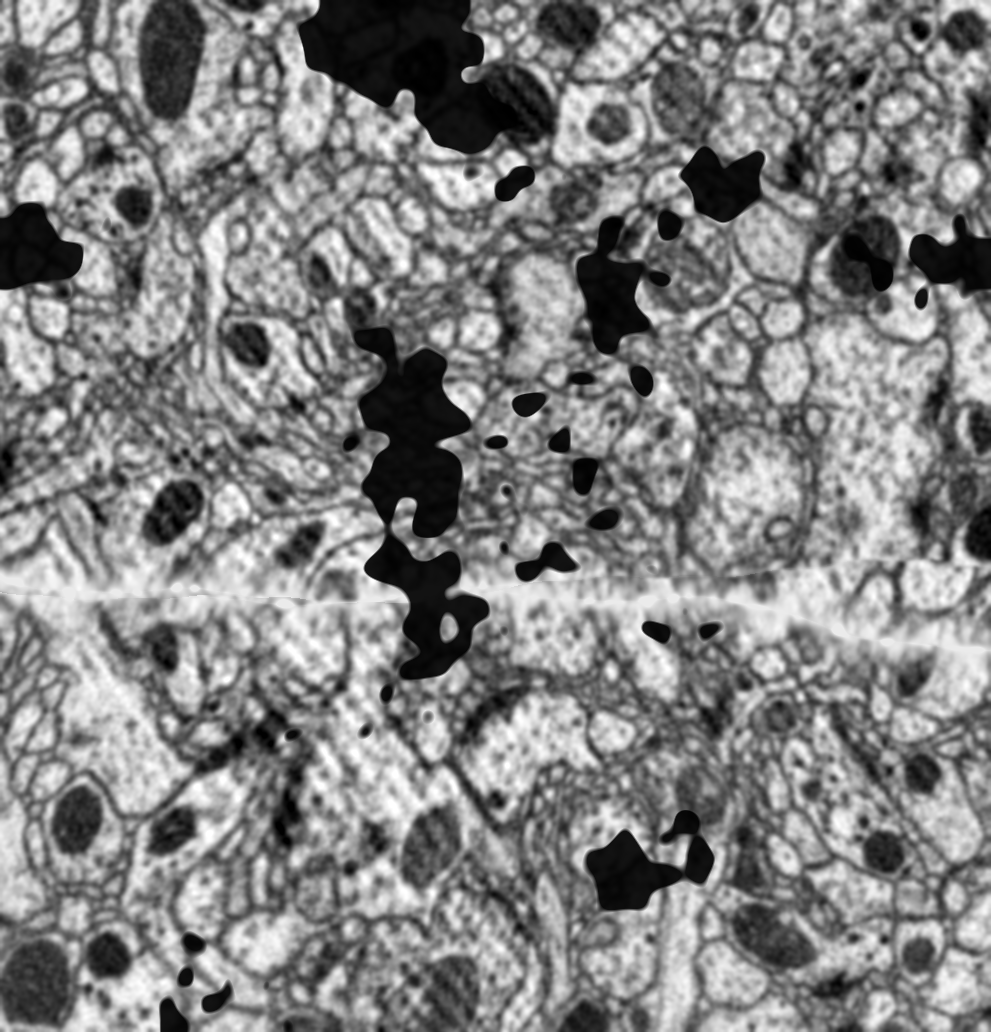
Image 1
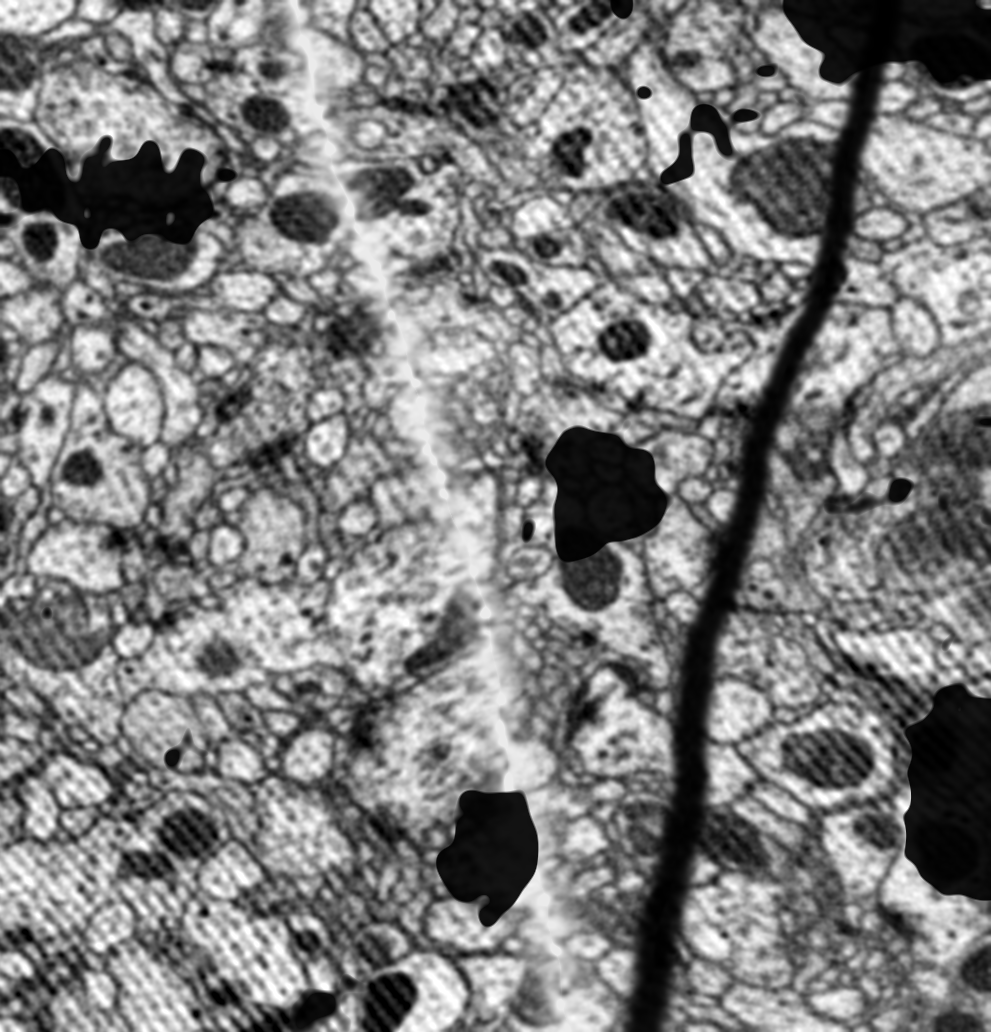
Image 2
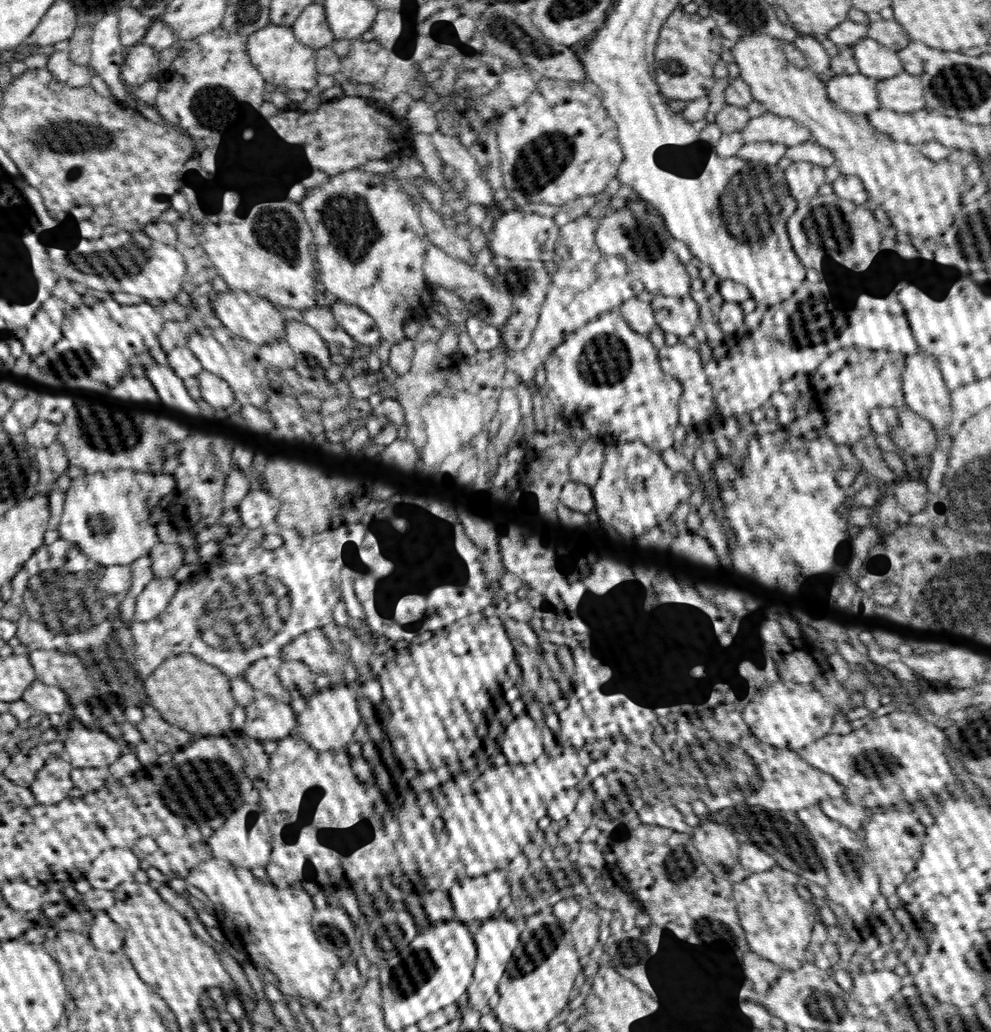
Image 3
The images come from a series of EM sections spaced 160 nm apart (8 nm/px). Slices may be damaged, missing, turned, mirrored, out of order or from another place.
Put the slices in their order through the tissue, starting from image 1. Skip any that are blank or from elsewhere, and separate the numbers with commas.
1, 3, 2

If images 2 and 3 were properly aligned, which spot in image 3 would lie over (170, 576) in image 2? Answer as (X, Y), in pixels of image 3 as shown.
(193, 536)

